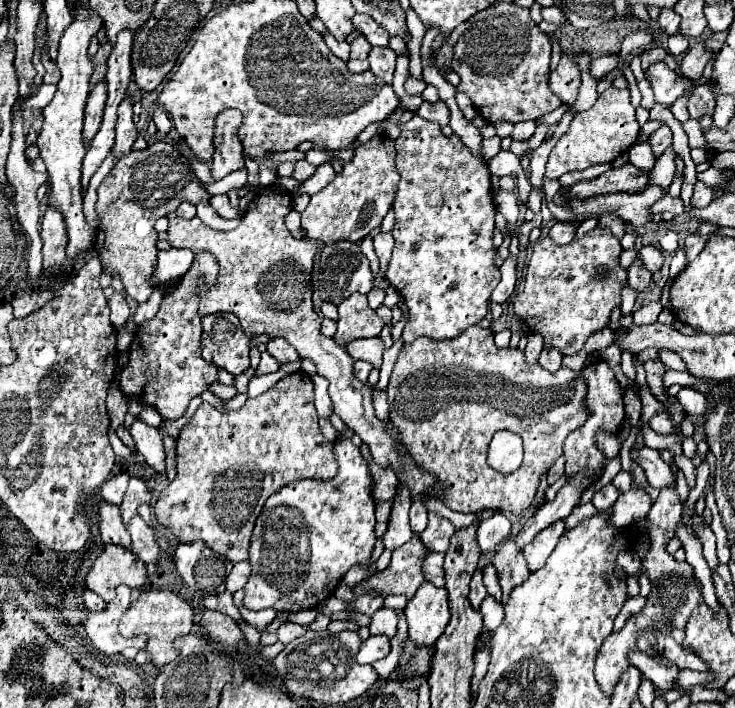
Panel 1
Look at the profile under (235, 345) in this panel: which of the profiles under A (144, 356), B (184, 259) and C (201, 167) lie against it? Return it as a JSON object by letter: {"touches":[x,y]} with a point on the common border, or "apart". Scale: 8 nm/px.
{"A":{"touches":[201,346]},"B":"apart","C":"apart"}

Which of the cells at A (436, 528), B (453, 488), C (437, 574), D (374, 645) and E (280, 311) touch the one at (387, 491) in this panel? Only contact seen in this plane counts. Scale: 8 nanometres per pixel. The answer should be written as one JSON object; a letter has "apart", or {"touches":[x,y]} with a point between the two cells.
{"A":"apart","B":"apart","C":"apart","D":"apart","E":{"touches":[380,465]}}

